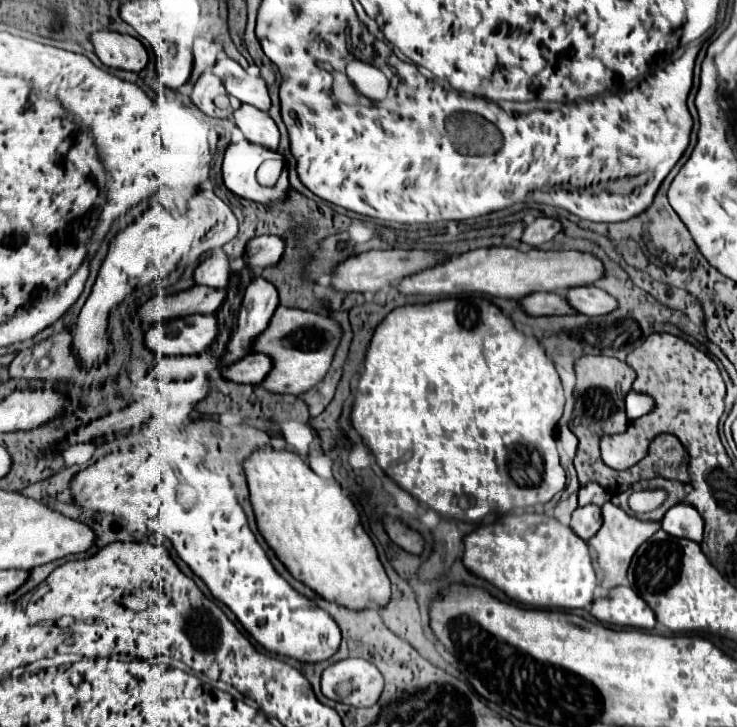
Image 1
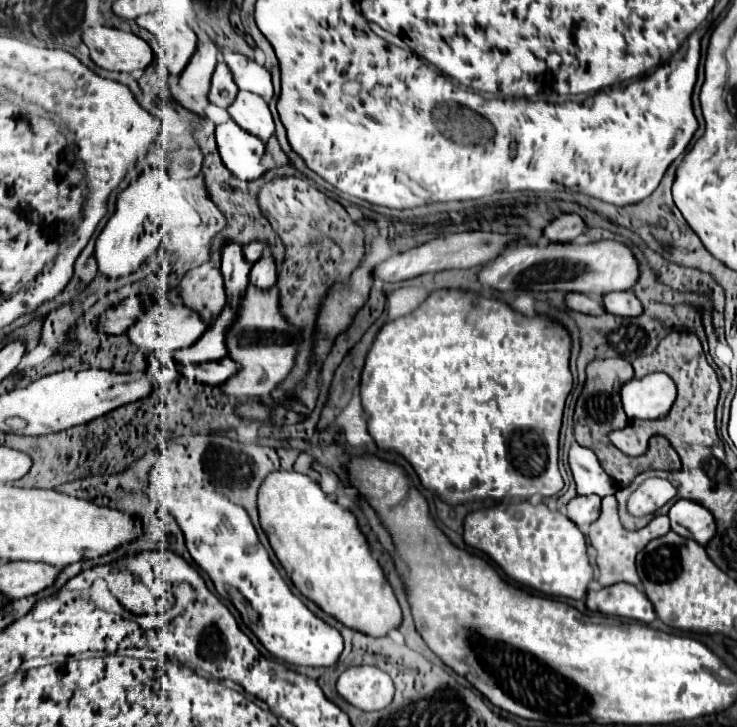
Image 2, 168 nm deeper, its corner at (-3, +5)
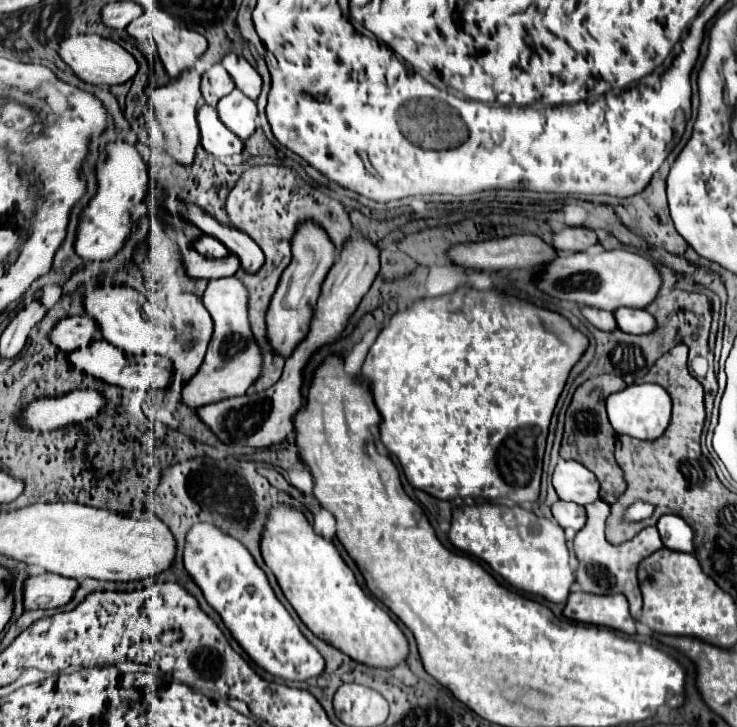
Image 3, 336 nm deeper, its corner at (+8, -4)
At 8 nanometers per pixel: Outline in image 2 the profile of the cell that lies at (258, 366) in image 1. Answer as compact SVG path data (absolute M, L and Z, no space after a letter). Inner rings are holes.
M222 358L220 362L204 362L200 366L178 366L178 372L186 378L194 378L196 382L220 386L236 372L236 362L230 358Z

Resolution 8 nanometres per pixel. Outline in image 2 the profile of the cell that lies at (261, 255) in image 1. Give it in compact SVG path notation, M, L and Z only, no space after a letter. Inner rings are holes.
M250 242L248 246L244 246L244 258L250 262L250 264L254 264L262 254L264 254L264 244L260 244L260 242Z

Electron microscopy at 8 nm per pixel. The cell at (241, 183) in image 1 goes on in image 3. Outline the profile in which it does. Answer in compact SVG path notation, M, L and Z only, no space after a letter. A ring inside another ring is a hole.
M201 105L197 111L197 121L201 129L201 145L215 157L227 157L229 153L243 153L243 141L231 133L217 117L215 107Z

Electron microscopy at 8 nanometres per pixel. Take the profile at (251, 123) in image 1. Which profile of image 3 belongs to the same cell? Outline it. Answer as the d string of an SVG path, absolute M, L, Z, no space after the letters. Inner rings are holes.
M237 89L217 103L217 113L223 125L241 141L247 141L257 129L257 105Z

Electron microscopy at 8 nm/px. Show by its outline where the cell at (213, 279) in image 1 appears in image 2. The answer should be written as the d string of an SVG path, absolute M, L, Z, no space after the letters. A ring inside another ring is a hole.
M210 264L192 268L180 282L180 302L198 312L206 326L212 326L226 306L220 270L212 268Z

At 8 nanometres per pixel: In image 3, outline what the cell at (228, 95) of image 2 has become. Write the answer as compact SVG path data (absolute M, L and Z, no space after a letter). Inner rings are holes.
M213 65L211 69L207 69L203 73L203 81L201 81L201 93L207 105L215 107L217 101L225 95L229 95L235 89L233 79L229 77L229 73L221 67L221 65Z

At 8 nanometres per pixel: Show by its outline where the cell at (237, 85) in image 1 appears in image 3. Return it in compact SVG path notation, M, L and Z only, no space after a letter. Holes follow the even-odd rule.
M227 55L221 61L221 65L225 67L225 71L235 81L235 87L239 91L243 91L243 95L247 95L249 99L257 101L257 97L261 93L261 77L259 77L259 73L243 57L237 57L237 55Z

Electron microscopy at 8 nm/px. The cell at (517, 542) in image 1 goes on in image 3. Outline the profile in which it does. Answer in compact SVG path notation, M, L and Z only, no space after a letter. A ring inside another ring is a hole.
M471 505L453 511L449 541L467 555L475 555L477 559L485 561L519 591L541 595L551 603L565 603L569 597L575 575L569 567L569 549L563 529L555 521L537 517L519 505Z

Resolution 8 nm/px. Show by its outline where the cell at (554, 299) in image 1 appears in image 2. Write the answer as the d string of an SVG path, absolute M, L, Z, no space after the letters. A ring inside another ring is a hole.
M576 292L566 294L566 304L568 304L568 308L582 312L582 314L594 314L594 316L606 314L606 308L600 302L600 298L590 298L586 294L576 294Z

